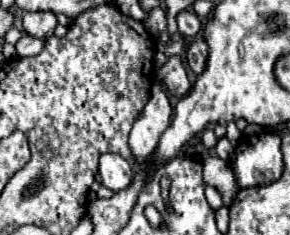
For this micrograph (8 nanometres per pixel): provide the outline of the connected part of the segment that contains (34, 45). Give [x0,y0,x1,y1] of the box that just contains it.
[16,34,46,56]

